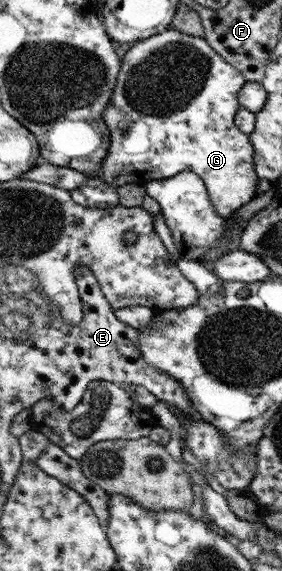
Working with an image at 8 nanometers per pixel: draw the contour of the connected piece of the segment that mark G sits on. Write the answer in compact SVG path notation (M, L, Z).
M167 29L160 34L154 35L137 42L123 55L121 71L117 79L114 94L109 101L109 105L103 111L104 119L108 124L108 133L110 133L110 147L107 158L104 159L104 165L100 167L98 177L107 185L119 187L125 183L139 183L145 185L150 180L160 180L172 178L181 172L196 173L206 185L211 203L214 210L221 216L228 219L232 213L239 209L245 203L249 203L256 195L256 186L260 182L255 168L255 148L251 145L251 136L242 132L235 123L235 114L240 110L239 91L247 80L239 68L233 67L231 63L225 61L220 53L217 53L211 44L204 37L185 35L184 32L175 29Z

